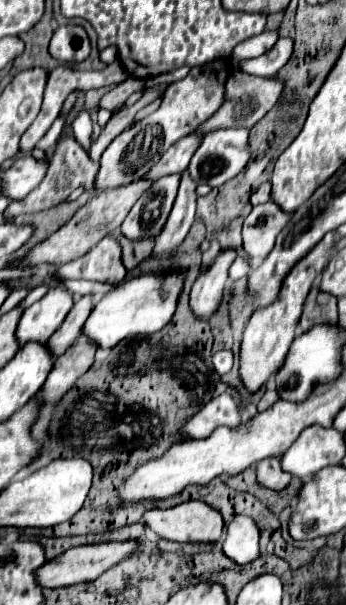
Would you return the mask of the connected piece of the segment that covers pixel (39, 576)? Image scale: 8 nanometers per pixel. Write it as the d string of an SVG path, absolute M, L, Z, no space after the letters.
M120 541L120 543L100 543L100 545L84 545L84 547L72 547L66 553L54 557L52 561L46 561L36 571L36 583L42 589L58 589L58 587L70 587L84 581L94 581L100 577L106 569L120 563L124 557L128 557L136 549L136 541Z

